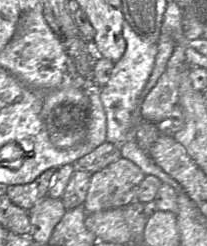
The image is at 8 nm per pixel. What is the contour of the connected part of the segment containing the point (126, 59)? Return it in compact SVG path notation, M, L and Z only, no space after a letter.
M125 22L122 34L126 41L126 50L116 63L110 75L109 81L100 88L99 98L106 114L107 135L106 141L120 146L121 157L135 163L145 175L152 175L159 178L163 183L170 185L176 192L184 192L181 185L166 174L149 156L148 152L142 150L132 137L138 124L138 99L148 82L155 65L158 54L157 44L143 40Z

